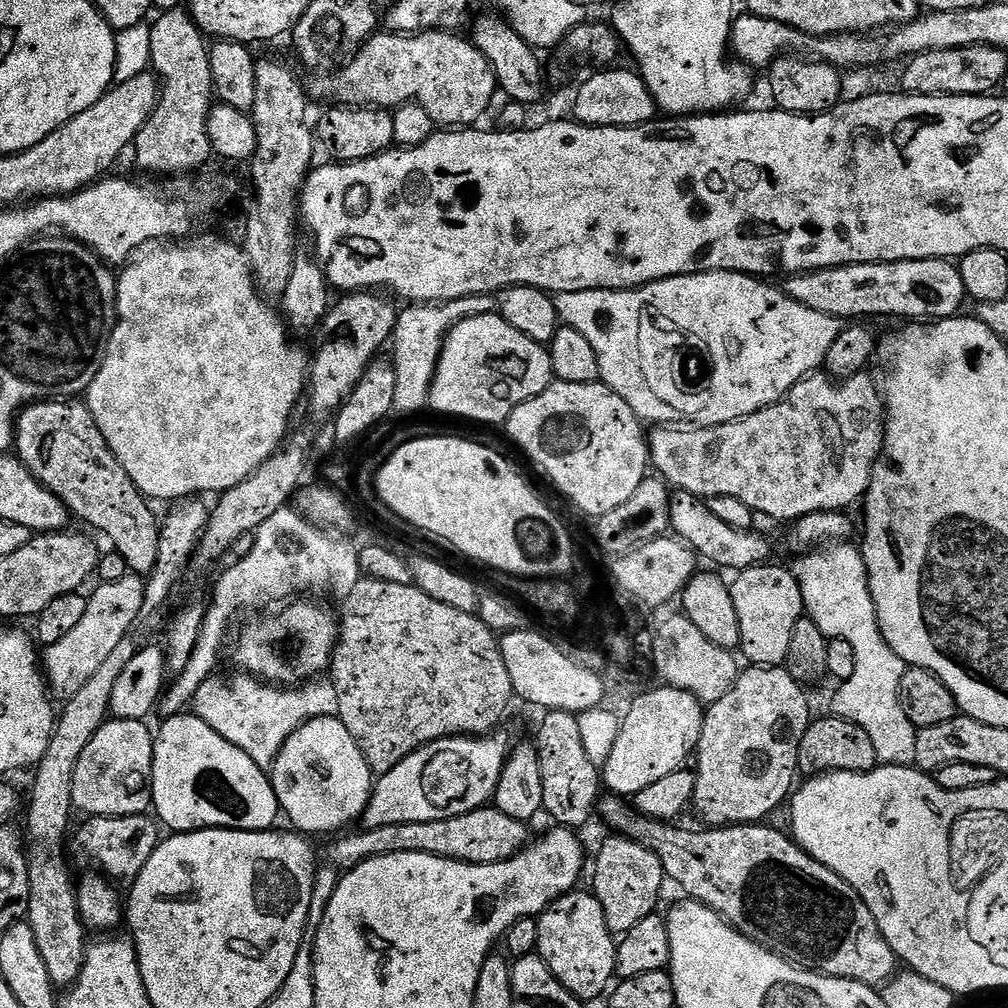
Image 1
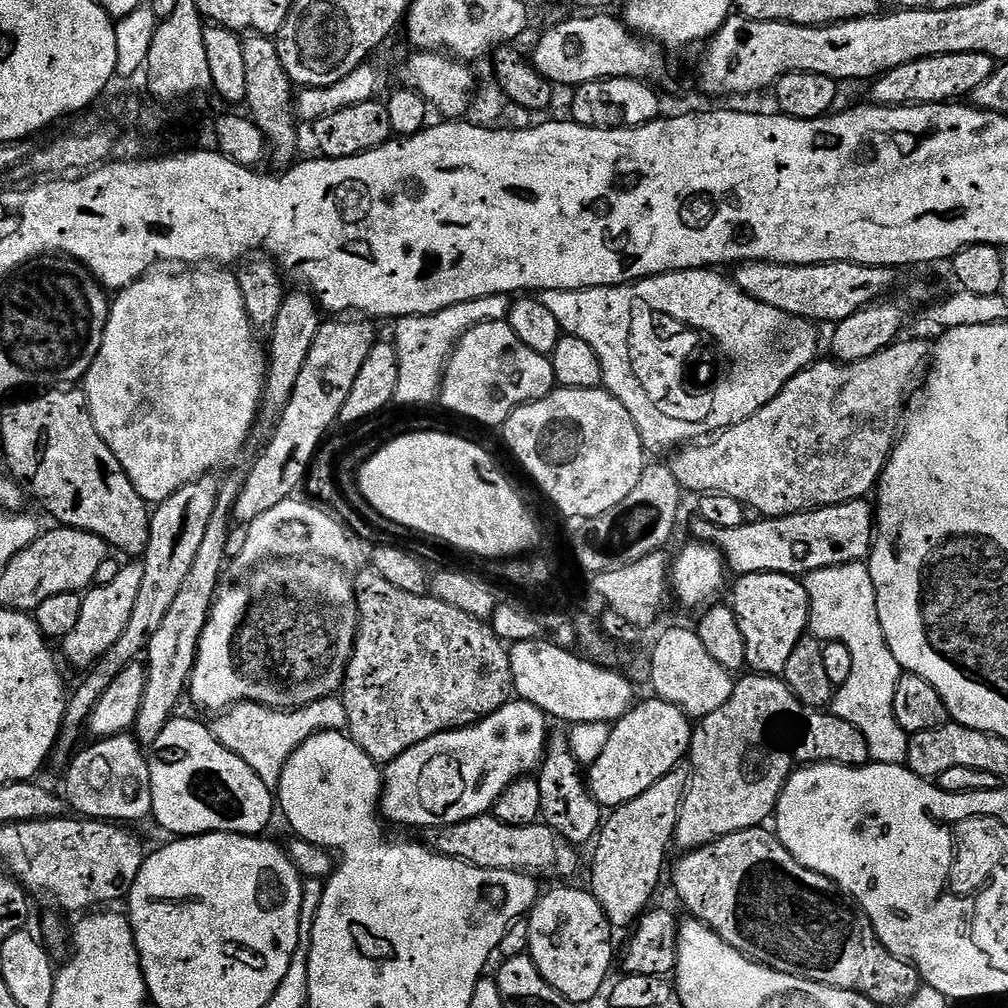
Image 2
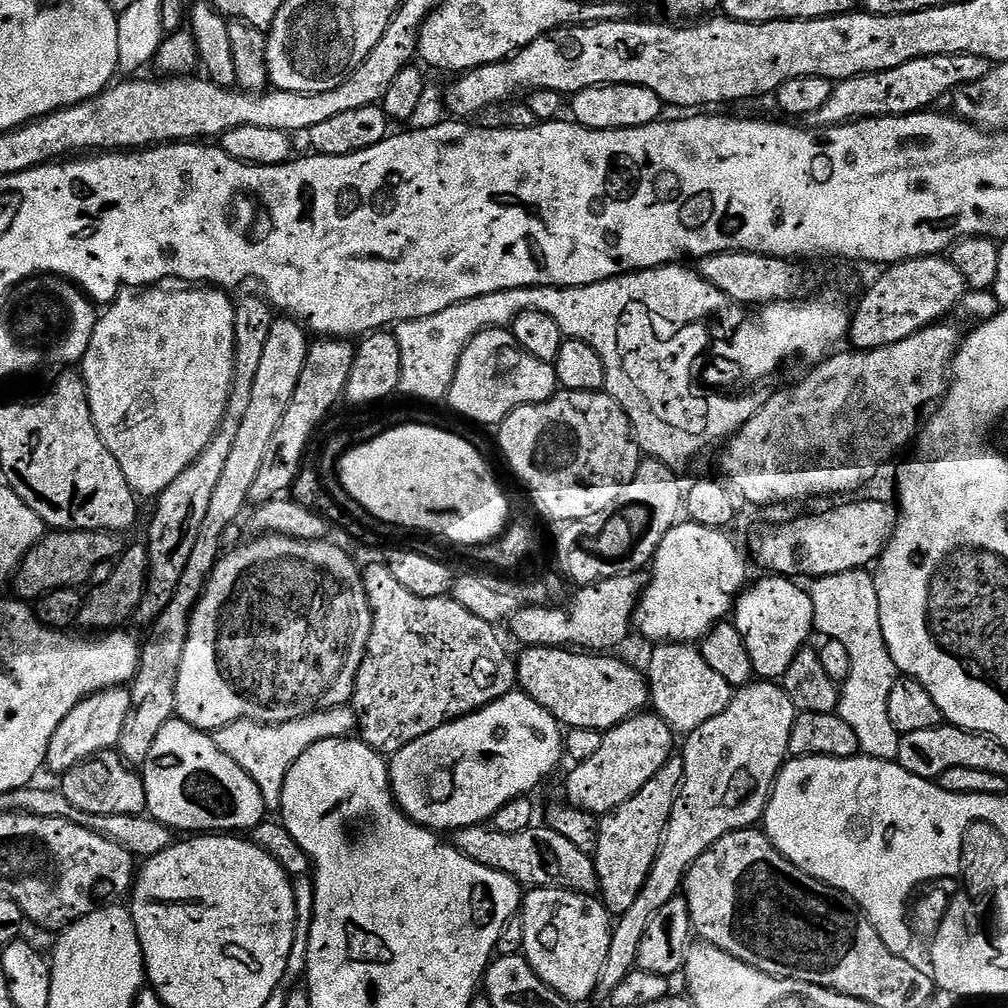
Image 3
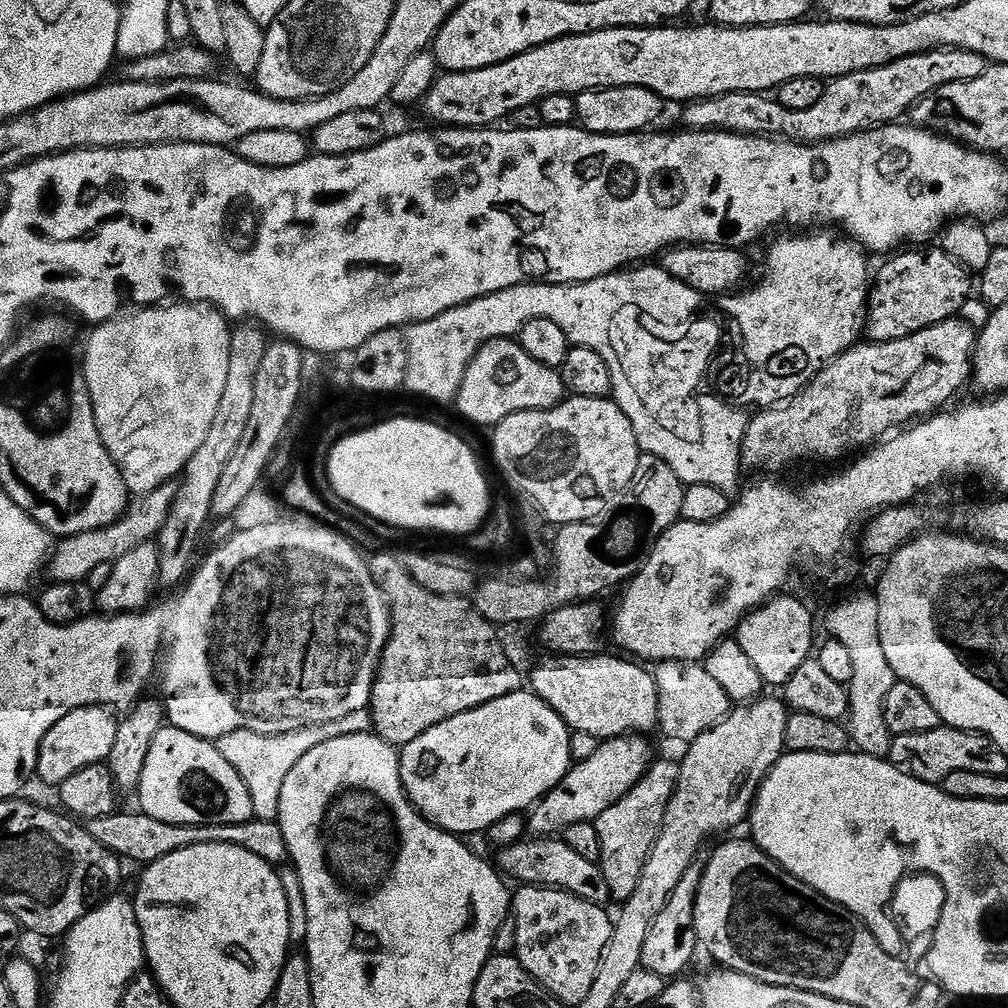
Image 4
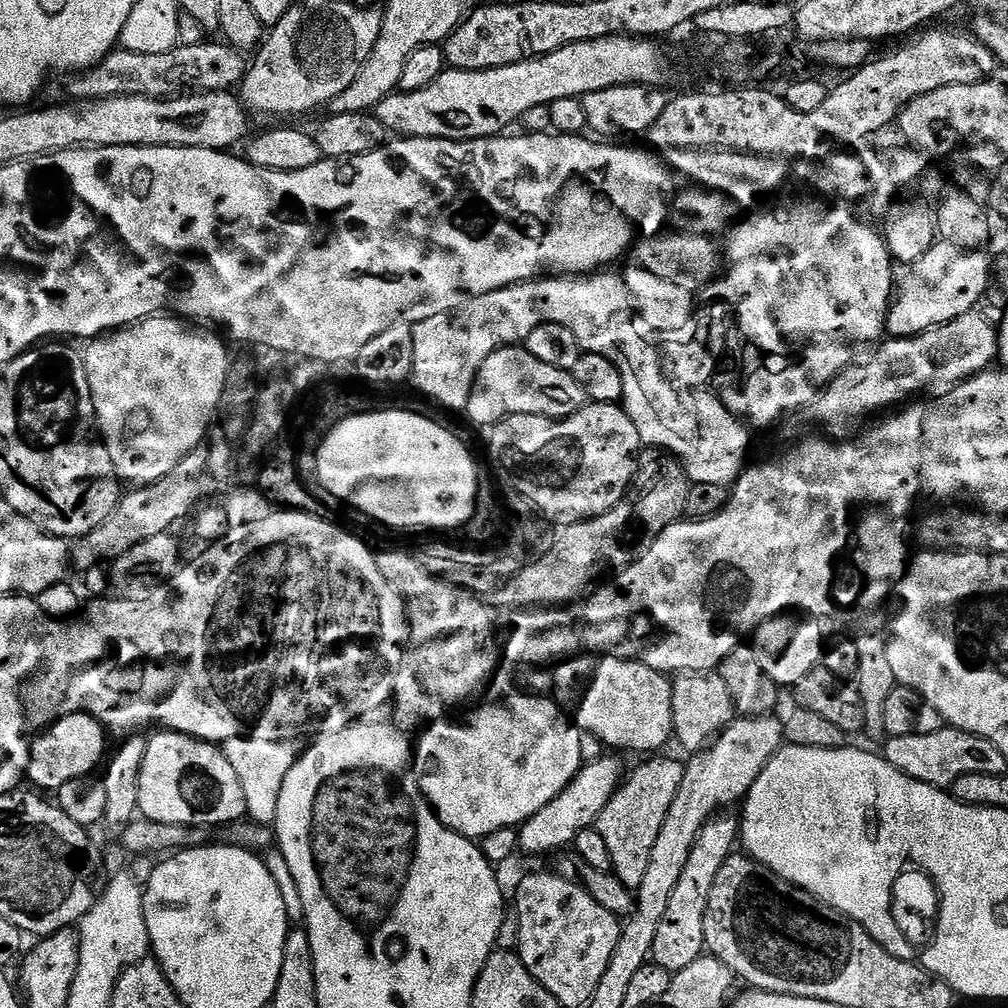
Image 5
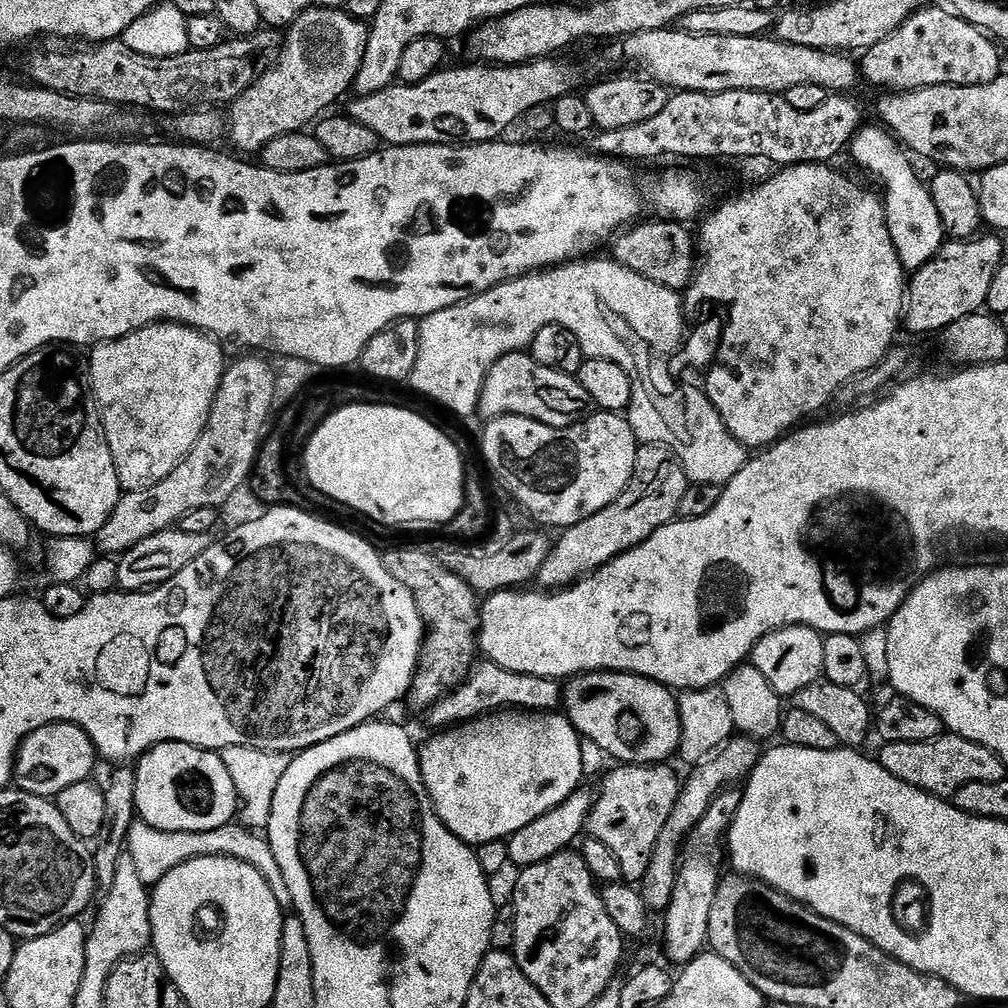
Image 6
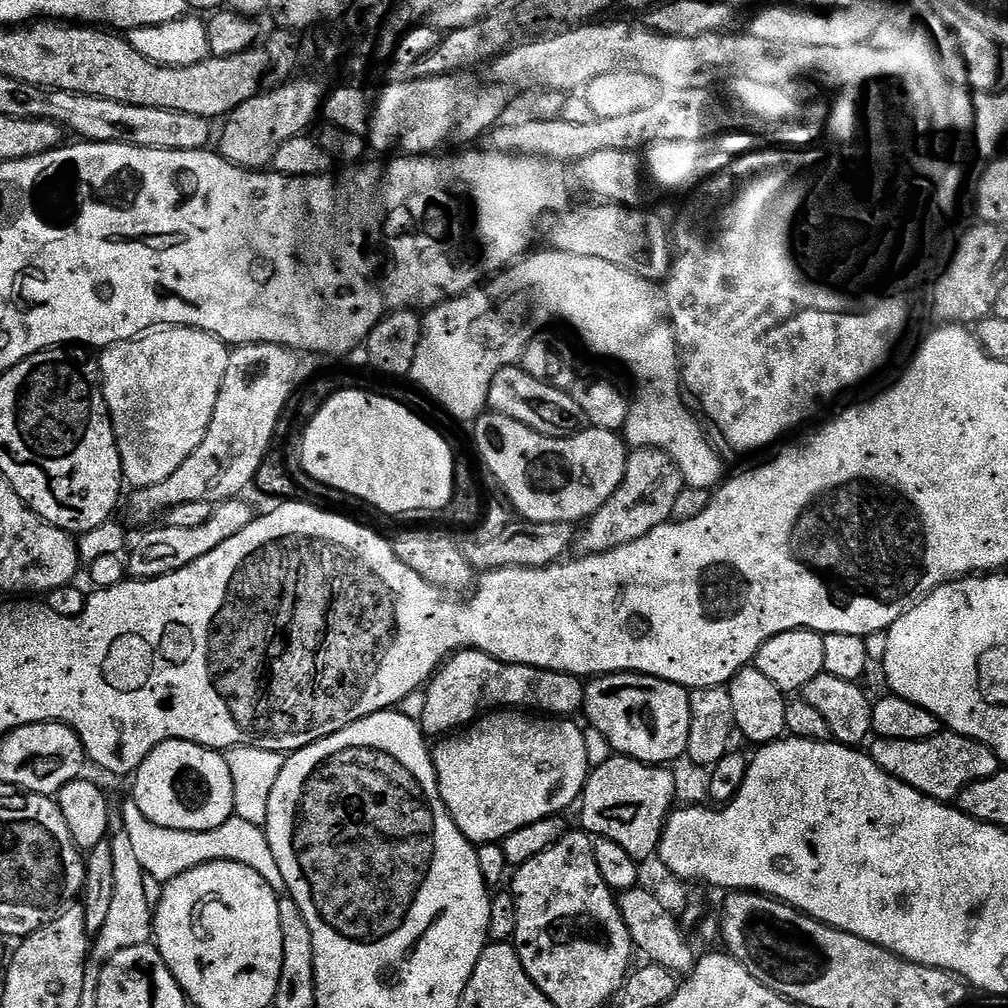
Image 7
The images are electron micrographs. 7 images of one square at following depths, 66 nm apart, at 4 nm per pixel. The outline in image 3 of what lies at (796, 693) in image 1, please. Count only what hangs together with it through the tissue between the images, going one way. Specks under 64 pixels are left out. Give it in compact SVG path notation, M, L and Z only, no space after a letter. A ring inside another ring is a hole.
M760 678L739 689L718 718L710 718L698 730L687 733L688 741L682 749L684 785L672 807L668 829L664 831L664 840L646 878L646 886L642 886L642 894L615 921L606 966L602 966L600 975L601 997L611 997L622 978L636 968L638 946L642 946L642 934L646 934L650 918L666 902L681 895L689 866L698 862L718 838L743 828L755 828L763 821L772 788L789 759L790 734L797 715L786 690L779 683Z

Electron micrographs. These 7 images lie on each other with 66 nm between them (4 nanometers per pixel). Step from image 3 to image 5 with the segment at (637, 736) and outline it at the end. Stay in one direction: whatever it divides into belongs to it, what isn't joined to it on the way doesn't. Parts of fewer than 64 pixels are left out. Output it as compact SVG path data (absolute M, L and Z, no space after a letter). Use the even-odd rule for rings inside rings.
M605 754L593 764L584 764L580 772L554 798L554 802L546 802L538 814L534 814L525 824L519 825L519 851L529 852L532 856L544 856L547 852L556 852L559 848L575 845L578 834L582 830L593 827L597 818L606 810L606 802L616 793L626 776L623 768L612 754Z

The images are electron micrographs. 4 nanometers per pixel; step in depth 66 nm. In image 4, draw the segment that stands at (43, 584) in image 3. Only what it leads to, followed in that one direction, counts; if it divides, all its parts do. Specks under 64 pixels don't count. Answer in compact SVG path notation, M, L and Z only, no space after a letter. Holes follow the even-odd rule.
M169 482L150 490L144 496L133 499L129 503L127 512L110 526L90 530L82 534L65 536L53 547L50 559L46 565L46 572L58 584L80 584L87 581L88 575L97 566L114 565L118 558L130 554L130 550L143 544L153 543L160 535L160 527L166 522L170 510L176 501L177 485Z

